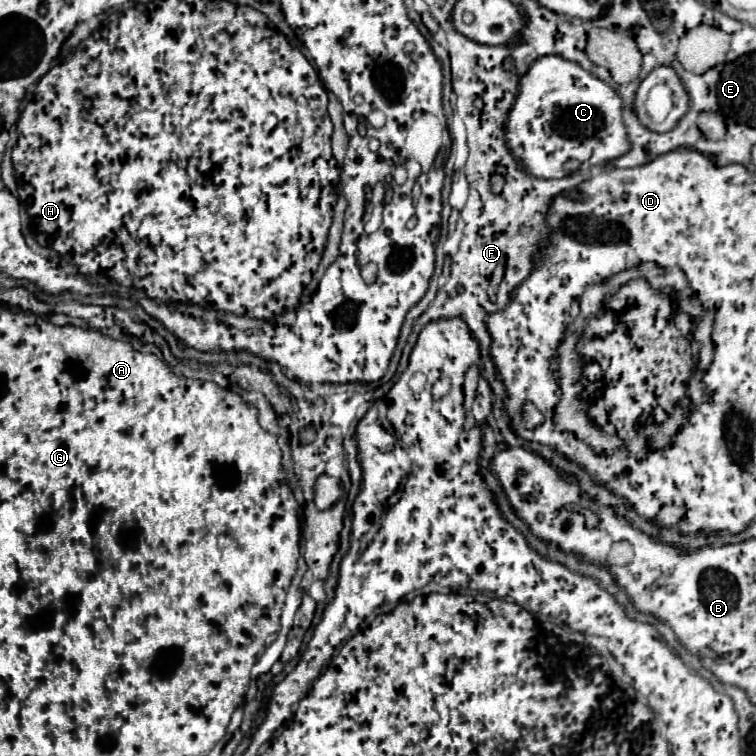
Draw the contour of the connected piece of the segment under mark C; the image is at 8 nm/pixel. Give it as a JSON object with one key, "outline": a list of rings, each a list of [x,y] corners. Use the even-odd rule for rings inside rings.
{"outline":[[[543,56],[535,60],[519,78],[519,92],[505,122],[505,144],[519,166],[535,178],[563,178],[571,172],[585,172],[591,164],[603,164],[629,150],[617,92],[579,64],[561,56]]]}

